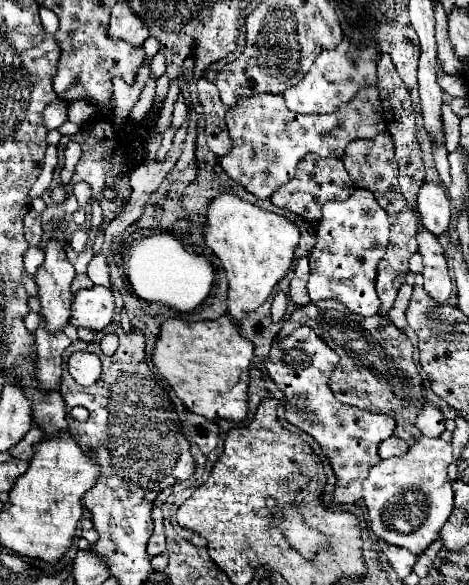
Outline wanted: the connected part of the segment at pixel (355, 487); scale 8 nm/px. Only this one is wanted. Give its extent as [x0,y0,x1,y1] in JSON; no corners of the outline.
[266,326,394,504]

